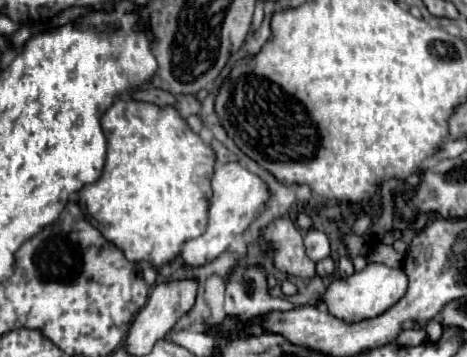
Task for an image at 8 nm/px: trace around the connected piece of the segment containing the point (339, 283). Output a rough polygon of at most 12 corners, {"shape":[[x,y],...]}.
{"shape":[[368,264],[322,300],[346,322],[376,318],[406,294],[402,268]]}

